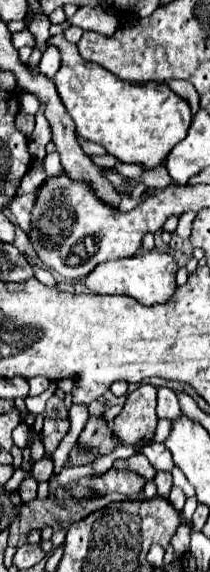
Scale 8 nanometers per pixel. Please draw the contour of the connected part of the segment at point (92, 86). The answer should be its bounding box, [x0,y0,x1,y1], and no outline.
[49,39,191,169]

